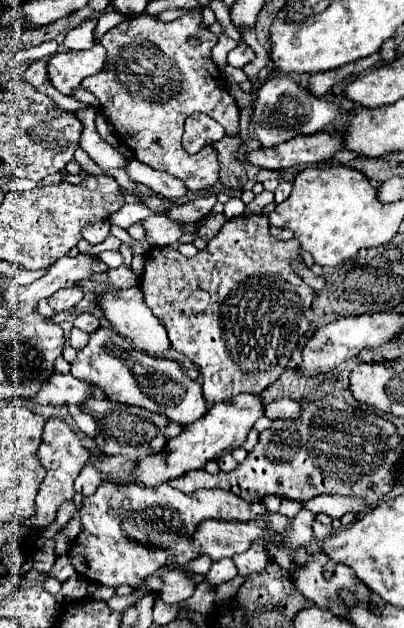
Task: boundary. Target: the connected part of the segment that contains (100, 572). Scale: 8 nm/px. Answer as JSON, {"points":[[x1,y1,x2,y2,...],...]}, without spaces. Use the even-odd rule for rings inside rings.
{"points":[[107,481,83,499,83,529,69,549,69,557,81,577,109,587,137,587,167,561,173,561,177,567,193,561,195,551,191,549,191,537,203,521,249,521,267,511,263,503,247,503,225,489,201,489,195,495,185,495,177,489,165,495,161,489,165,487,147,489,143,485,111,485,111,481],[155,513,165,515,157,519]]}

